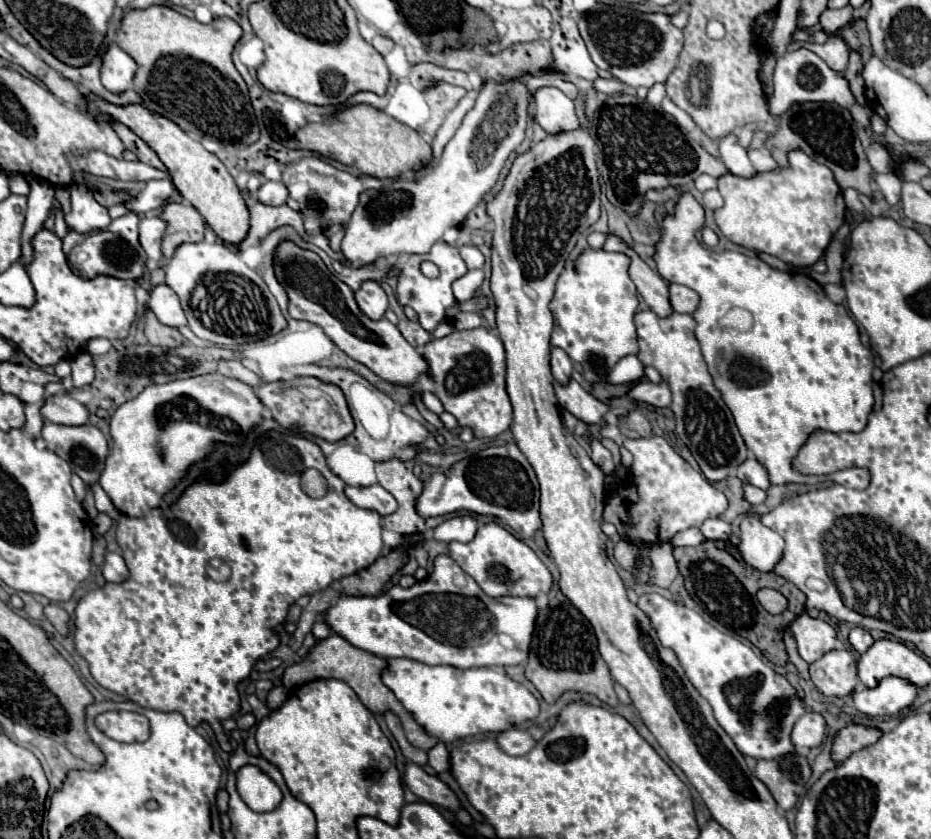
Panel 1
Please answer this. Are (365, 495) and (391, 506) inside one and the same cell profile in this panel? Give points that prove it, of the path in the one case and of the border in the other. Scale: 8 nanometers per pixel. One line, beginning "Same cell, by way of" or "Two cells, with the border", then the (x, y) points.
Same cell, by way of (386, 511)

